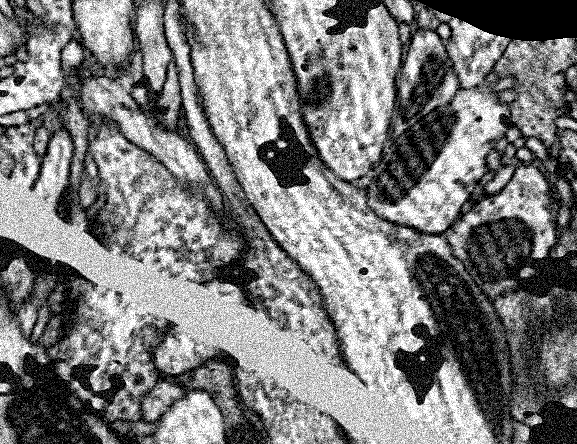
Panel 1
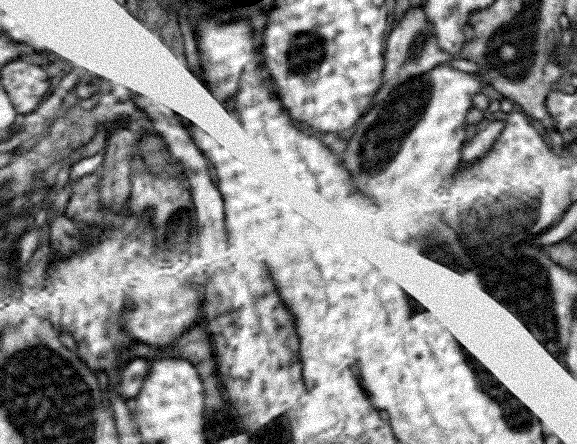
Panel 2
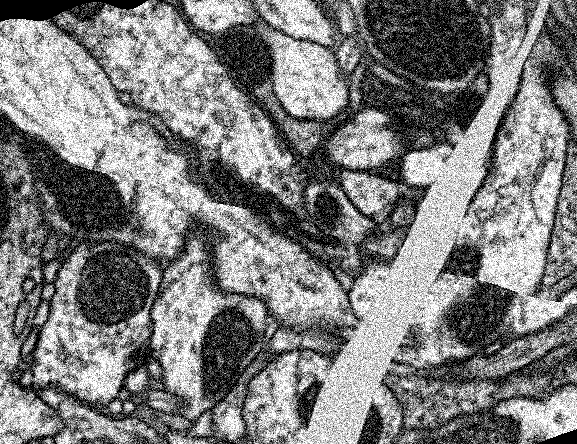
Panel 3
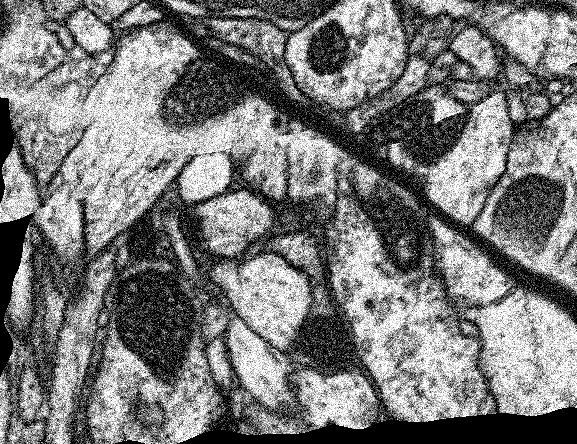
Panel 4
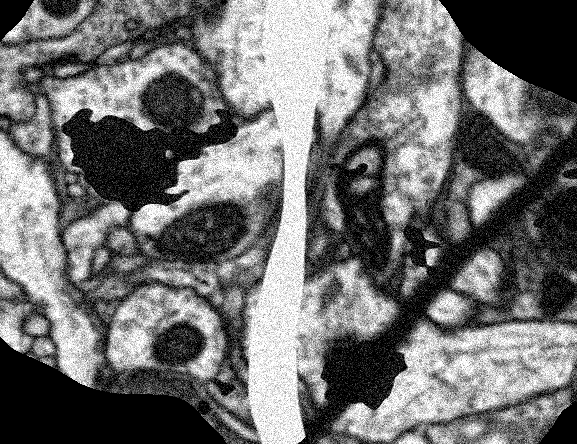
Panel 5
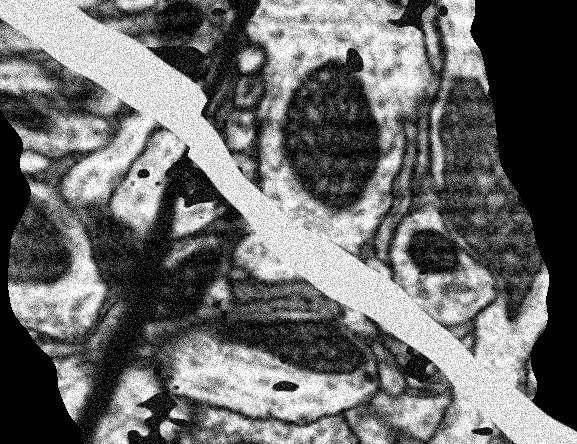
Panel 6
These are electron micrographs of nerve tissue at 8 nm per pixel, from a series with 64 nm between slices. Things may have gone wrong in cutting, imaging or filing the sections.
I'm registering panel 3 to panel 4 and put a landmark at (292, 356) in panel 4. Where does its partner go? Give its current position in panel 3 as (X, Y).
(276, 32)

